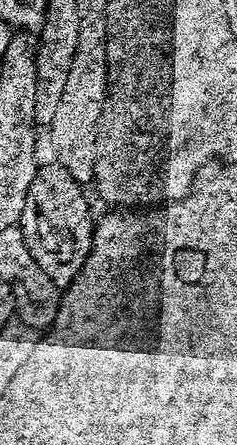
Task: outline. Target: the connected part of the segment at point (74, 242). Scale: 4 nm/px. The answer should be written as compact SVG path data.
M52 163L53 164L47 165L46 168L45 165L38 167L37 177L35 178L35 182L31 184L31 190L29 191L29 201L25 207L25 212L21 216L19 227L21 233L25 235L25 245L29 248L29 253L31 253L31 255L35 258L35 262L38 264L38 266L41 267L42 276L51 278L53 283L57 285L58 289L64 290L73 283L73 279L75 279L76 276L83 270L83 266L89 257L89 251L93 249L93 229L95 227L95 216L92 216L92 214L89 213L89 200L87 197L85 197L86 189L83 187L83 185L80 184L80 182L75 178L71 178L69 171L61 167L60 163Z

